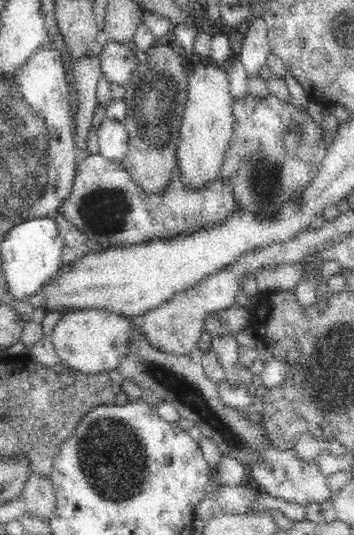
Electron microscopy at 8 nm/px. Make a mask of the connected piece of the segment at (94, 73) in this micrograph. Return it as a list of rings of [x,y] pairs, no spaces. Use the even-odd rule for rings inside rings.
[[[71,54],[69,56],[74,64],[73,75],[75,76],[77,96],[79,98],[79,107],[76,112],[76,122],[78,123],[78,136],[75,140],[75,148],[80,159],[90,156],[90,151],[86,148],[88,142],[88,126],[92,122],[94,108],[97,106],[96,92],[97,82],[100,77],[101,64],[99,56],[88,57],[87,60],[75,59]],[[82,148],[84,152],[80,152]]]

